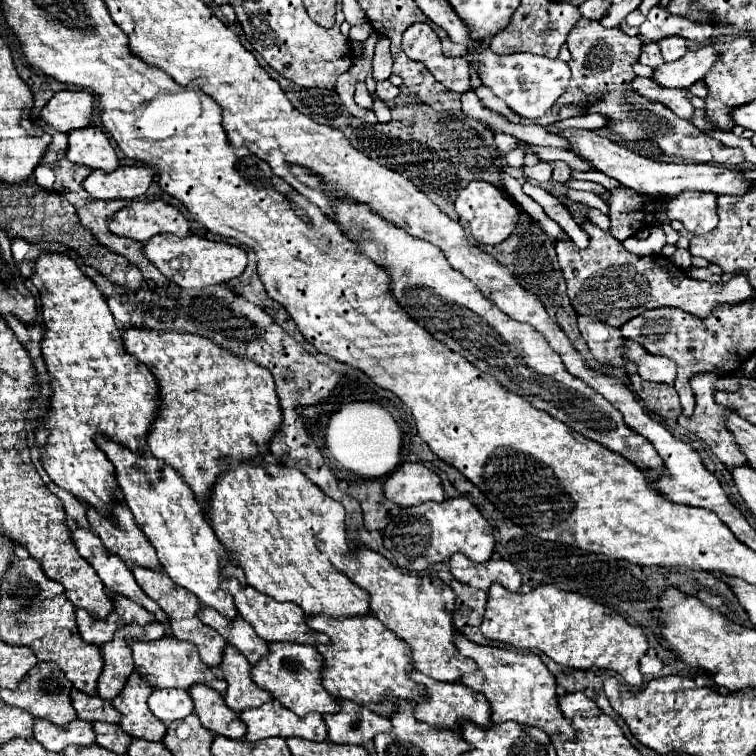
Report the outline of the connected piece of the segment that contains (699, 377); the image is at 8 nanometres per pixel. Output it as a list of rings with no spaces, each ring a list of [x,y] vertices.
[[[696,373],[692,379],[690,379],[690,387],[692,387],[692,393],[696,397],[696,409],[694,409],[694,415],[692,417],[678,417],[678,423],[696,433],[704,443],[708,443],[708,447],[712,449],[712,453],[728,467],[728,469],[734,469],[734,467],[740,467],[740,465],[746,465],[744,461],[744,453],[740,453],[740,447],[734,443],[734,437],[724,429],[724,417],[732,411],[732,409],[724,409],[722,405],[716,405],[714,401],[714,389],[712,389],[712,383],[716,381],[716,373]]]

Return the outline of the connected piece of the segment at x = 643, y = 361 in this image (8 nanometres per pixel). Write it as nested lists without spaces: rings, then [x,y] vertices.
[[[626,341],[624,351],[638,365],[642,379],[648,379],[648,381],[654,381],[654,383],[674,385],[676,363],[672,359],[650,355],[646,349],[642,349],[642,345],[636,345],[634,341]]]

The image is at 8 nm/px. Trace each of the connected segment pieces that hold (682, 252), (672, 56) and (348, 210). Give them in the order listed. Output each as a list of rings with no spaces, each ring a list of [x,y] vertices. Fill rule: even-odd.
[[[676,249],[674,257],[672,257],[672,263],[674,263],[676,267],[680,267],[680,269],[692,267],[692,255],[690,255],[690,251],[686,251],[686,249]]]
[[[666,37],[666,39],[660,41],[658,45],[660,45],[660,49],[662,49],[662,57],[664,57],[666,63],[684,57],[686,51],[688,51],[688,49],[686,49],[686,41],[684,41],[682,37]]]
[[[352,201],[336,203],[336,221],[348,223],[348,235],[356,237],[358,249],[378,265],[384,265],[392,277],[392,293],[400,307],[438,341],[466,357],[480,371],[494,375],[508,391],[528,399],[534,407],[550,413],[570,429],[630,459],[636,467],[664,471],[656,449],[638,433],[626,427],[622,413],[600,397],[578,377],[572,377],[560,355],[552,351],[542,333],[528,323],[518,323],[502,313],[496,303],[486,299],[472,281],[452,269],[446,257],[428,241],[420,241],[396,225],[376,217],[372,209]]]

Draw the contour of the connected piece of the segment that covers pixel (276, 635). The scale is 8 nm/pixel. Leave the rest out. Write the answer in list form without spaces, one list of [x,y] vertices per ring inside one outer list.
[[[236,578],[227,579],[230,580],[229,591],[230,595],[234,597],[234,605],[238,609],[238,613],[256,629],[256,633],[272,643],[272,641],[292,641],[292,643],[310,643],[314,645],[314,639],[312,639],[312,631],[306,625],[306,617],[304,617],[304,611],[294,605],[294,603],[280,603],[256,589],[250,589],[250,585],[242,586]]]

